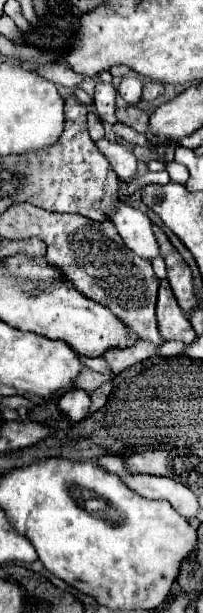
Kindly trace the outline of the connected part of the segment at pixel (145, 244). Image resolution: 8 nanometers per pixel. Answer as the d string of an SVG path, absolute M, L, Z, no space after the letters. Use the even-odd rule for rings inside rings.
M120 202L116 214L112 216L112 222L134 254L144 260L154 260L160 254L156 236L152 232L152 222L144 212L126 202Z

